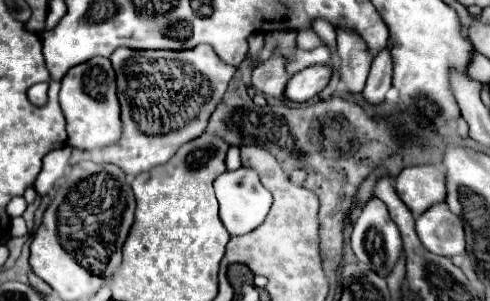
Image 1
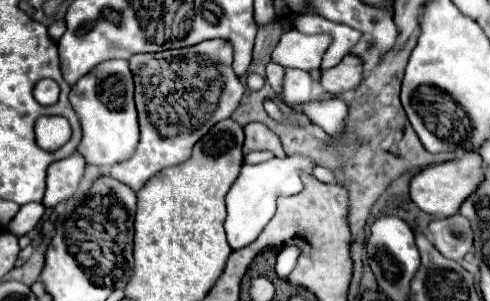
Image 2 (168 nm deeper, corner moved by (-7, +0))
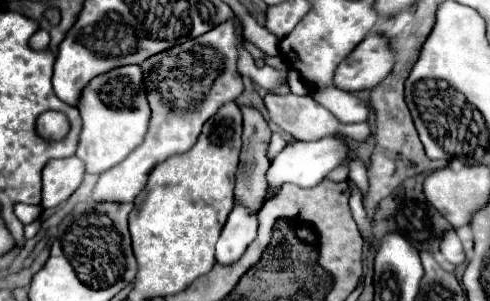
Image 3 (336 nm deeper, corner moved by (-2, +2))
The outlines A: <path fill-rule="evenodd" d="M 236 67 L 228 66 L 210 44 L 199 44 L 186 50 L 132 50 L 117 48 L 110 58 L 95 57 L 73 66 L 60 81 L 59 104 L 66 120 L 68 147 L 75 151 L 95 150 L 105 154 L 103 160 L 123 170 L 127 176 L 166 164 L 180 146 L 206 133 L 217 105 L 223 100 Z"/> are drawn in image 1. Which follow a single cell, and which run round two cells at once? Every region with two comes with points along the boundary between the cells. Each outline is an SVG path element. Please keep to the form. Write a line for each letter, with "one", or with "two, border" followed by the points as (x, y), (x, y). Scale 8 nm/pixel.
A: two, border (110, 58), (120, 107), (121, 135), (114, 144), (107, 145), (100, 151)

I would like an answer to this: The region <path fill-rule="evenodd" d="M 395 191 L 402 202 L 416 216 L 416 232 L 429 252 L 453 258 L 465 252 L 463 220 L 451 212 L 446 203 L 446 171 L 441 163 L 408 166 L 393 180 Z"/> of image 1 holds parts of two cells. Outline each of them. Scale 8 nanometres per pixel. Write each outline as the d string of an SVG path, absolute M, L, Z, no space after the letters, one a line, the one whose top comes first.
M441 163L425 164L424 166L408 166L401 170L393 180L395 191L401 198L402 202L407 205L414 216L424 214L428 208L438 203L446 203L446 171Z
M447 203L433 205L416 216L416 232L422 245L433 254L453 258L465 252L463 220L451 212Z

